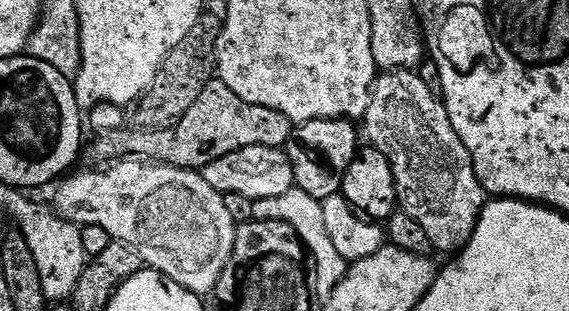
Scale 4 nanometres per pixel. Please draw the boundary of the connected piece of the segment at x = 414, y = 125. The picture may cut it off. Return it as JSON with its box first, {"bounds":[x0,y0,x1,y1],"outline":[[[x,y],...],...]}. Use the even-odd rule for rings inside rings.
{"bounds":[364,72,488,255],"outline":[[[386,72],[377,79],[370,95],[364,125],[365,141],[367,138],[392,168],[401,213],[412,216],[424,228],[439,255],[457,255],[472,240],[488,195],[476,176],[464,140],[452,128],[445,101],[426,87],[421,73]]]}

